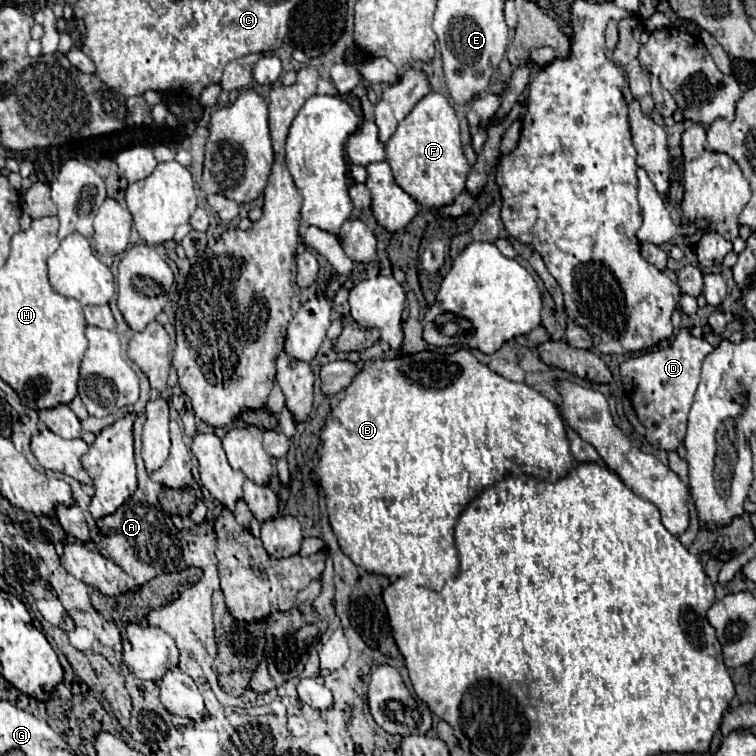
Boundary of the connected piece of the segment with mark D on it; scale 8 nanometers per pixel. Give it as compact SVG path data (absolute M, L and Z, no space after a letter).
M682 327L668 343L668 347L646 351L638 357L628 357L620 363L620 379L628 393L636 417L646 427L646 439L652 447L676 451L684 443L686 419L692 397L700 383L700 365L714 347L704 337L694 337Z

